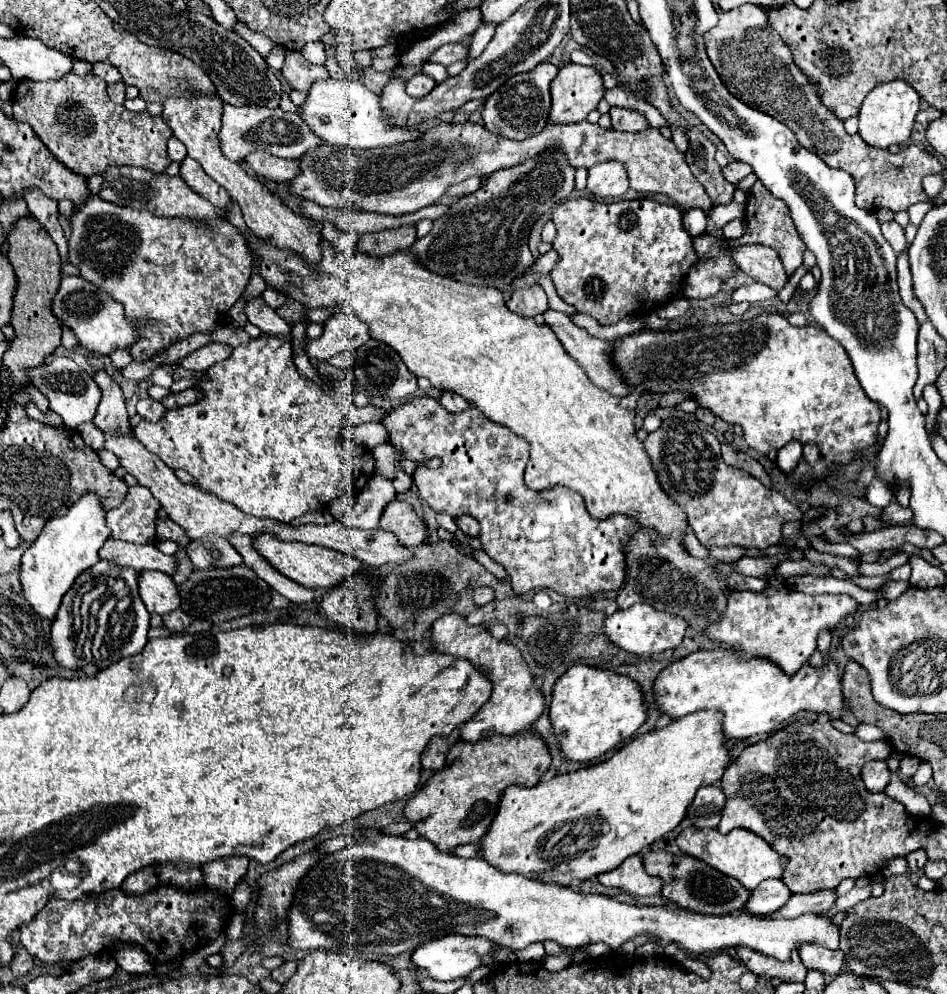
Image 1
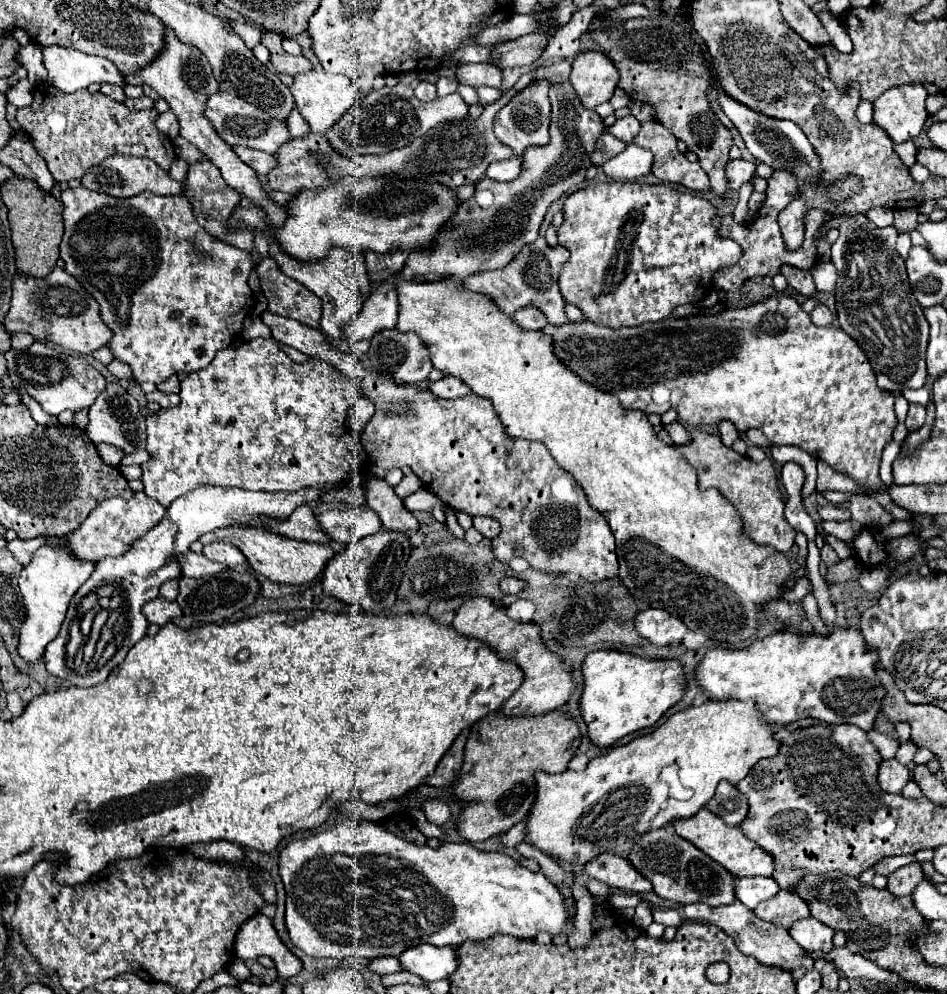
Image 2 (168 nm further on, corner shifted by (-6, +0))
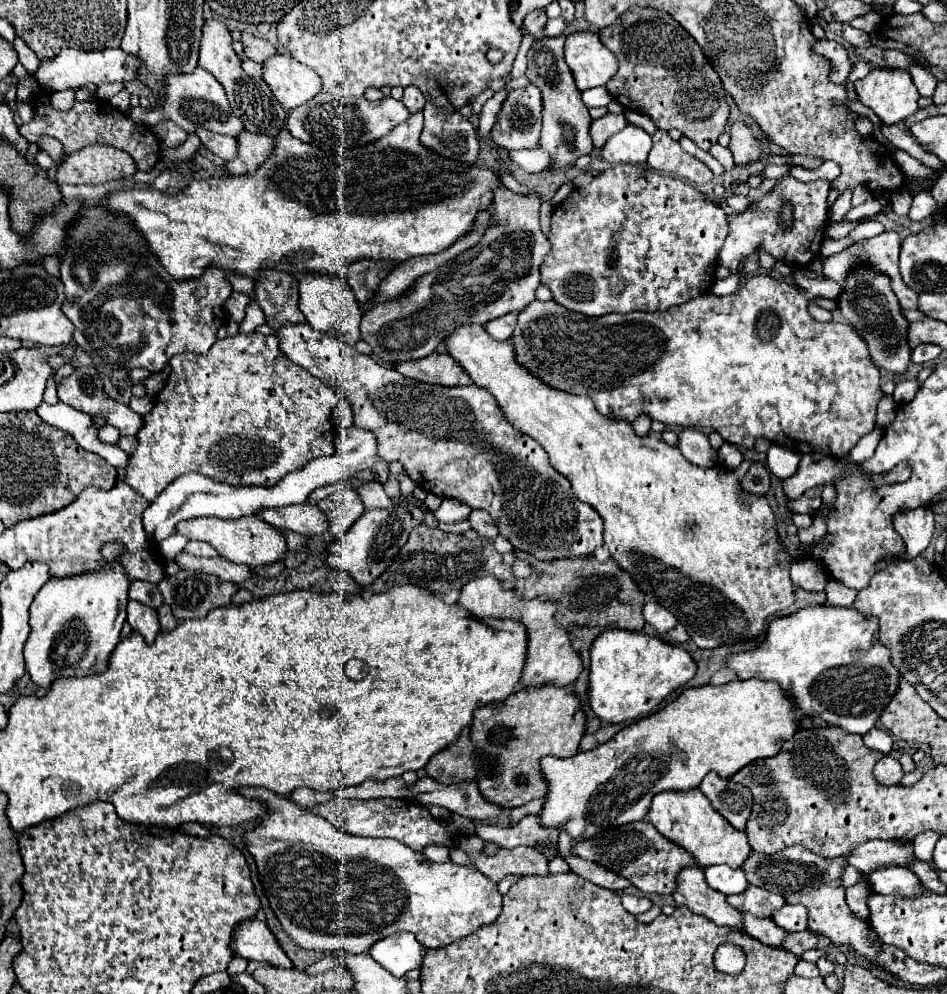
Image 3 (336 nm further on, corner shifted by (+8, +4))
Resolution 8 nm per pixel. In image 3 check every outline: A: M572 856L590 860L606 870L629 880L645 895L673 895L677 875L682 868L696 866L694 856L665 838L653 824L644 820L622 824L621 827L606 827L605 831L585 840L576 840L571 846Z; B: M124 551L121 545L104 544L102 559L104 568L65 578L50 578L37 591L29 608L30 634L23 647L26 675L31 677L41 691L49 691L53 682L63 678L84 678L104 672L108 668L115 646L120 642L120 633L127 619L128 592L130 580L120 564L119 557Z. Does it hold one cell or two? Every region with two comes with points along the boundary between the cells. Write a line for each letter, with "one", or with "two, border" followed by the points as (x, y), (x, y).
A: one
B: one

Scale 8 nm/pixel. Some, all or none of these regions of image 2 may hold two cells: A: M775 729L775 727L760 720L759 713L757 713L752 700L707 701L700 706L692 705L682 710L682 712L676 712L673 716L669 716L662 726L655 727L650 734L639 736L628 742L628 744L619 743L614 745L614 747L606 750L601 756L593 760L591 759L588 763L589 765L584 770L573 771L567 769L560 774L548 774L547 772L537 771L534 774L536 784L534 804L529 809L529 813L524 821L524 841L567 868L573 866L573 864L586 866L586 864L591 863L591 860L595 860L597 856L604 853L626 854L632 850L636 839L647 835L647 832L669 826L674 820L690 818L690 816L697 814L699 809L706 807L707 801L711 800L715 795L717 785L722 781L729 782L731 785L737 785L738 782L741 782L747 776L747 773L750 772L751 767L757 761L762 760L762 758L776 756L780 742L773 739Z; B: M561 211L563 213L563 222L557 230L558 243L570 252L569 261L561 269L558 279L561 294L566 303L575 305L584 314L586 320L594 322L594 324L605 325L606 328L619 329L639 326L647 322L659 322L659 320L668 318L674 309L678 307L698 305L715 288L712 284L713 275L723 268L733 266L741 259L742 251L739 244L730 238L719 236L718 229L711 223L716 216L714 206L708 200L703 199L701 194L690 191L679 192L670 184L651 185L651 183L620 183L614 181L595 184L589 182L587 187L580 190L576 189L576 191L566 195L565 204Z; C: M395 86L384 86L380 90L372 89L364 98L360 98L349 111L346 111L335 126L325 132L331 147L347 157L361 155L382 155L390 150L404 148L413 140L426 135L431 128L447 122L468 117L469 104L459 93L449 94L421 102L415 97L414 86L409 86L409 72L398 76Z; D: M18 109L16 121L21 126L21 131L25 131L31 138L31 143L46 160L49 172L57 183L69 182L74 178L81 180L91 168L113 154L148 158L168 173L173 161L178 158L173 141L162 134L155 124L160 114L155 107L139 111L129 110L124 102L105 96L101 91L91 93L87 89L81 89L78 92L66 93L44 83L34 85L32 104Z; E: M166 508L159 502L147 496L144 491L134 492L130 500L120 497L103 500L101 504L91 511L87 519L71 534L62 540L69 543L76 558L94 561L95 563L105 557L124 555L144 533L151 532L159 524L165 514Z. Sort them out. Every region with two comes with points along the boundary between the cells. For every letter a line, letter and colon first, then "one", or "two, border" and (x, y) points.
A: one
B: one
C: one
D: one
E: one

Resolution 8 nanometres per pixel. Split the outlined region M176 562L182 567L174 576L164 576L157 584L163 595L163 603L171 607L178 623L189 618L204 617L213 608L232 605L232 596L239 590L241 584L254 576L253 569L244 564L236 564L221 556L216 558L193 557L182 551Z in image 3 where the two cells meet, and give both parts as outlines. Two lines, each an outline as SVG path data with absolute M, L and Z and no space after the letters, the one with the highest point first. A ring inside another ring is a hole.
M182 551L178 554L176 562L182 569L204 572L225 582L232 582L238 587L241 587L241 584L244 584L244 582L254 576L253 569L249 566L236 564L221 556L216 556L216 558L199 558L190 556Z
M181 569L174 576L164 576L157 584L159 592L163 595L163 603L171 607L174 618L178 623L189 618L204 617L213 608L232 605L232 596L240 587L232 582L225 582L204 572Z

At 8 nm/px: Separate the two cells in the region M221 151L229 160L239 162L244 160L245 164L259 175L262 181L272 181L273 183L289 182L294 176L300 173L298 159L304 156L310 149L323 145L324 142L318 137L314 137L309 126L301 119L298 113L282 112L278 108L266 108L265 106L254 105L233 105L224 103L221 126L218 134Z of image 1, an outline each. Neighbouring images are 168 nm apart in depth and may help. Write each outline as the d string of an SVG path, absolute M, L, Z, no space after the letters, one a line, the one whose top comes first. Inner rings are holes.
M228 103L223 106L218 138L223 154L235 162L256 151L267 152L278 158L298 160L305 152L324 144L323 140L314 137L298 113L282 112L280 107L271 109Z
M252 152L243 160L262 181L289 182L300 173L298 160L278 158L267 152Z

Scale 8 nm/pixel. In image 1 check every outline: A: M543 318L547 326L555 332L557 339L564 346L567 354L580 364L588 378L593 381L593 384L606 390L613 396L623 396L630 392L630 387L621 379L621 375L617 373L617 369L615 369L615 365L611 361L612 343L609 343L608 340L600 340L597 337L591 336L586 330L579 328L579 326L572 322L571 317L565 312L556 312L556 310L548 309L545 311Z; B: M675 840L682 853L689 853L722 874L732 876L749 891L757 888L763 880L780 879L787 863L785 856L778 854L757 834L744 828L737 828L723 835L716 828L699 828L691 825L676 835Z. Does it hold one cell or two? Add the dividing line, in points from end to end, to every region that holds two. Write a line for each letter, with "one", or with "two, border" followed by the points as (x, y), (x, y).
A: one
B: one

